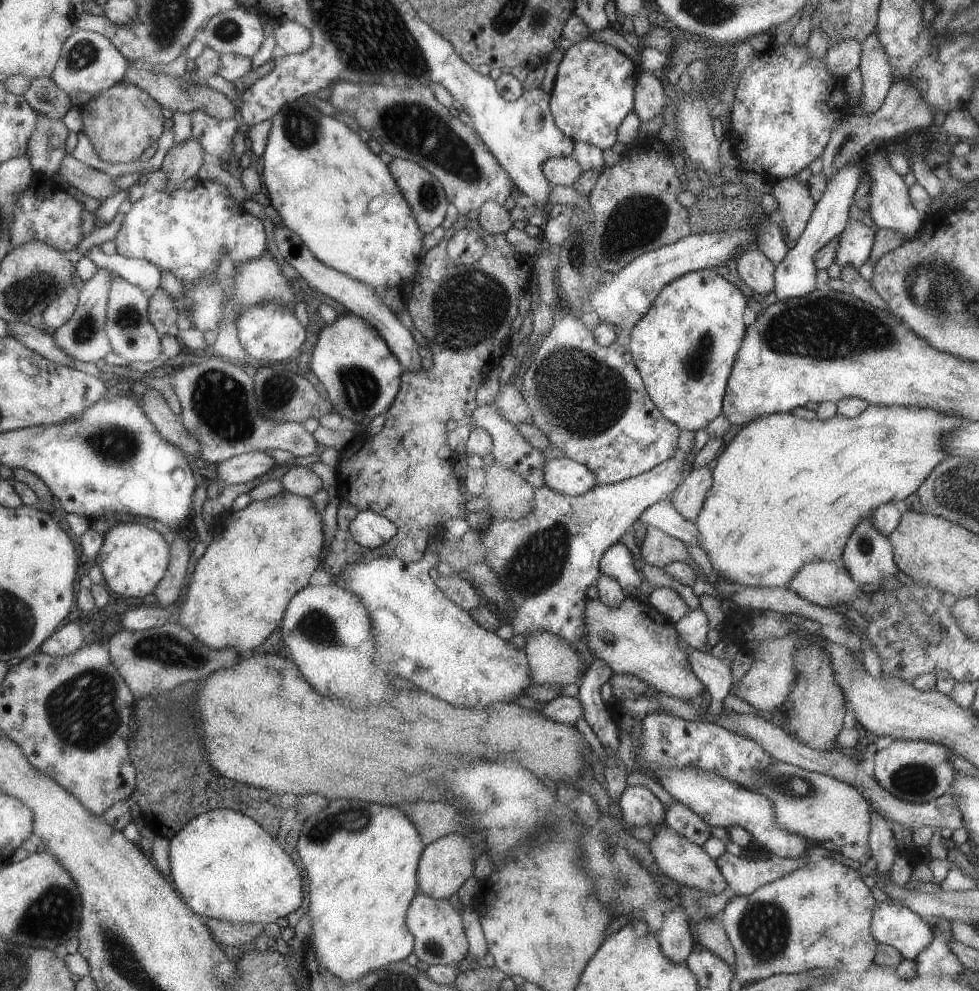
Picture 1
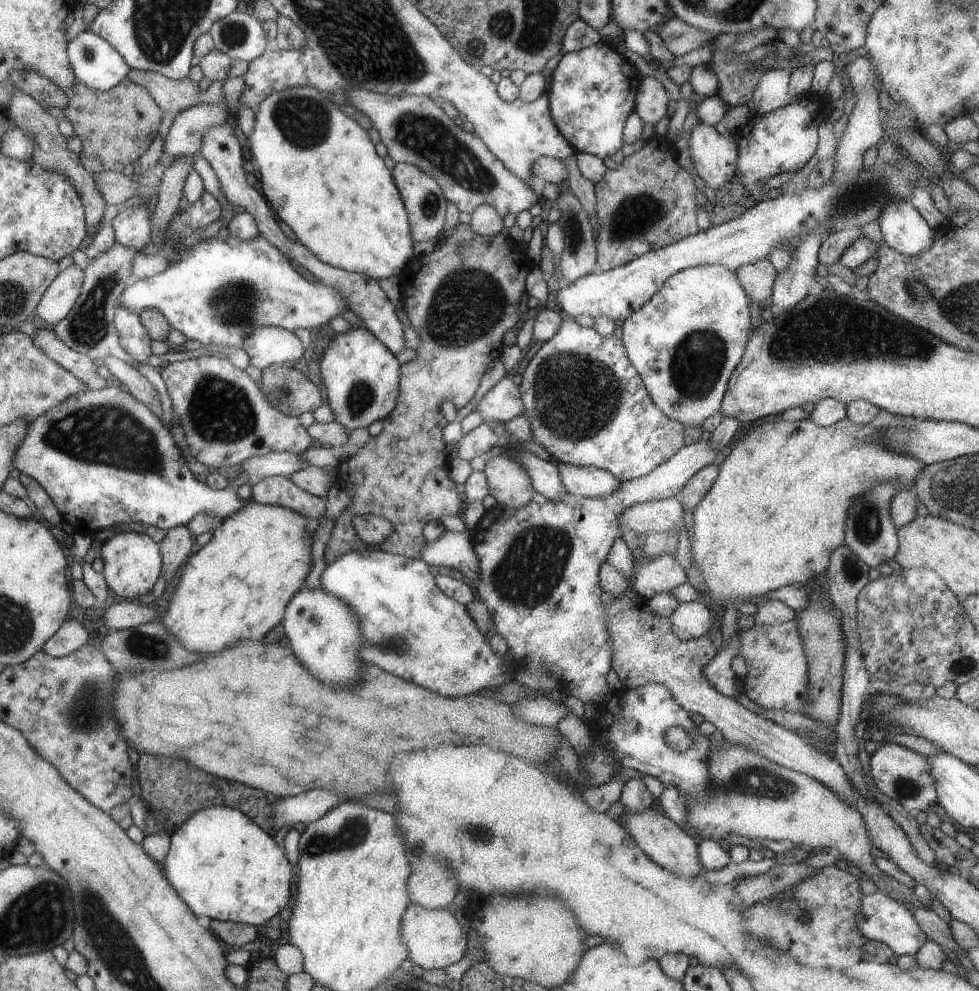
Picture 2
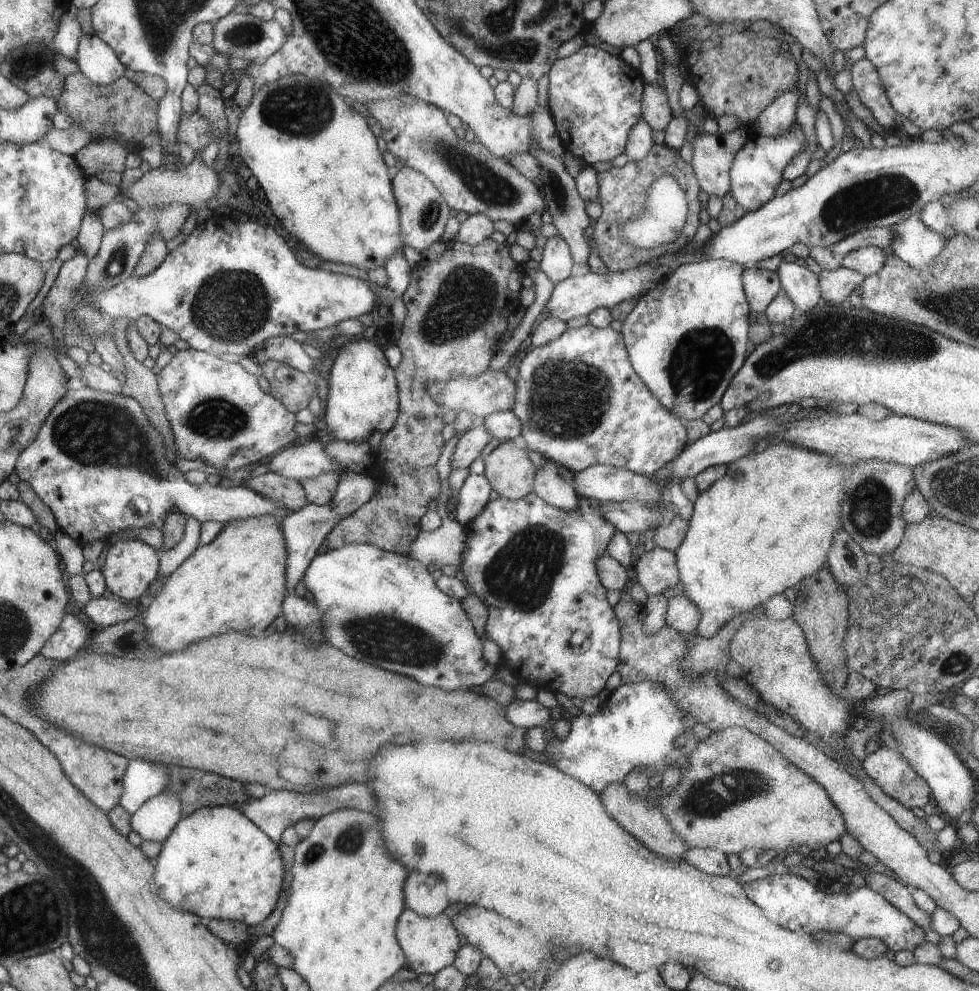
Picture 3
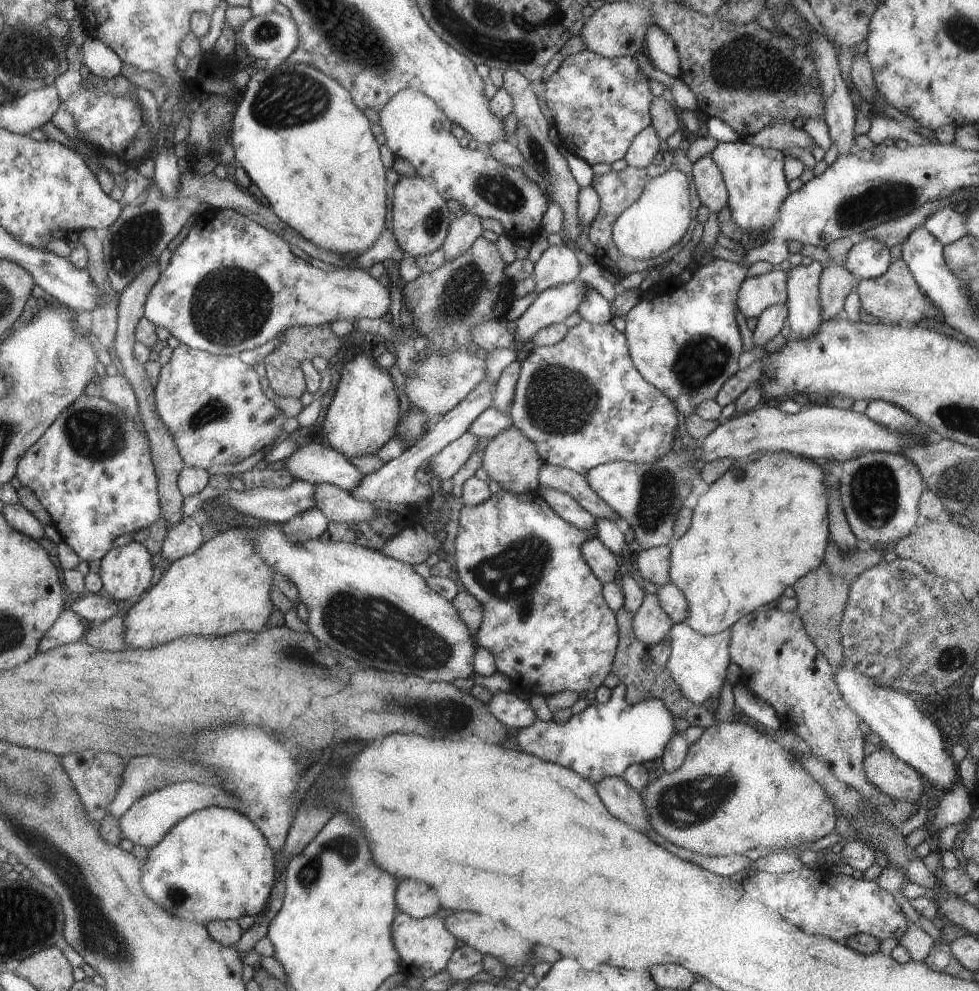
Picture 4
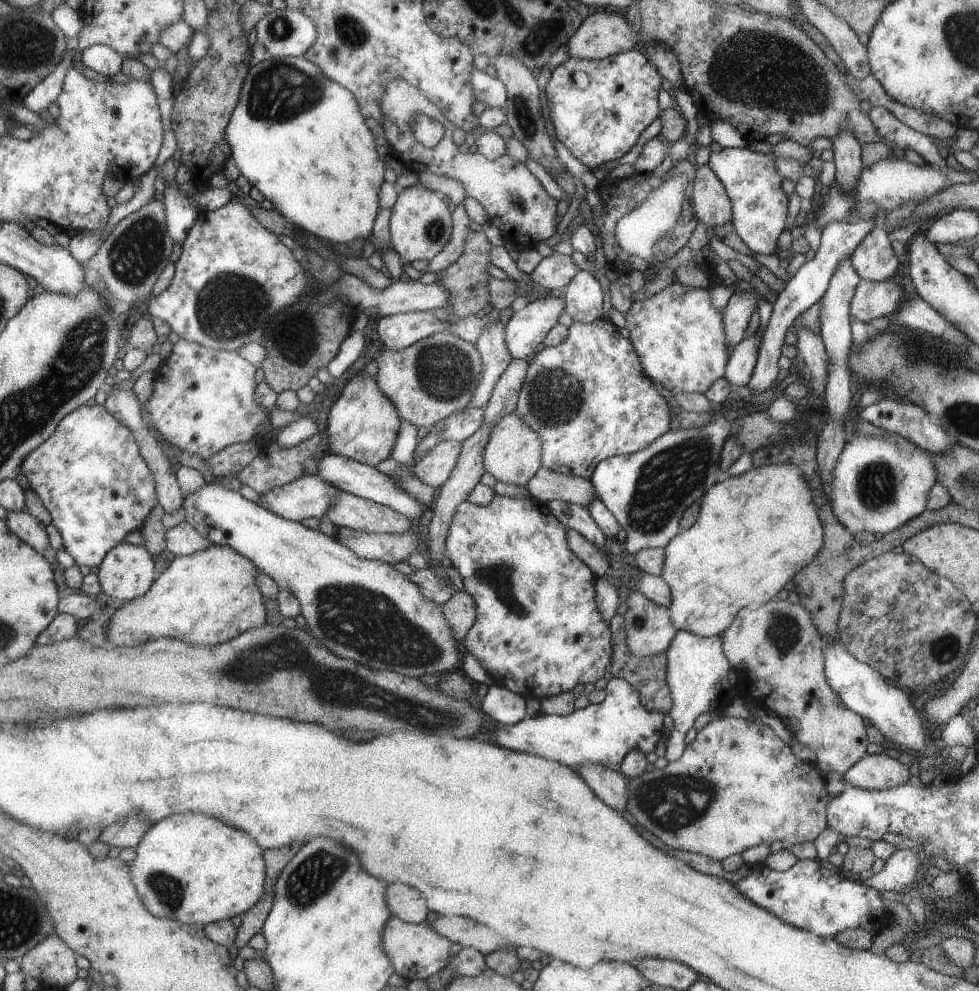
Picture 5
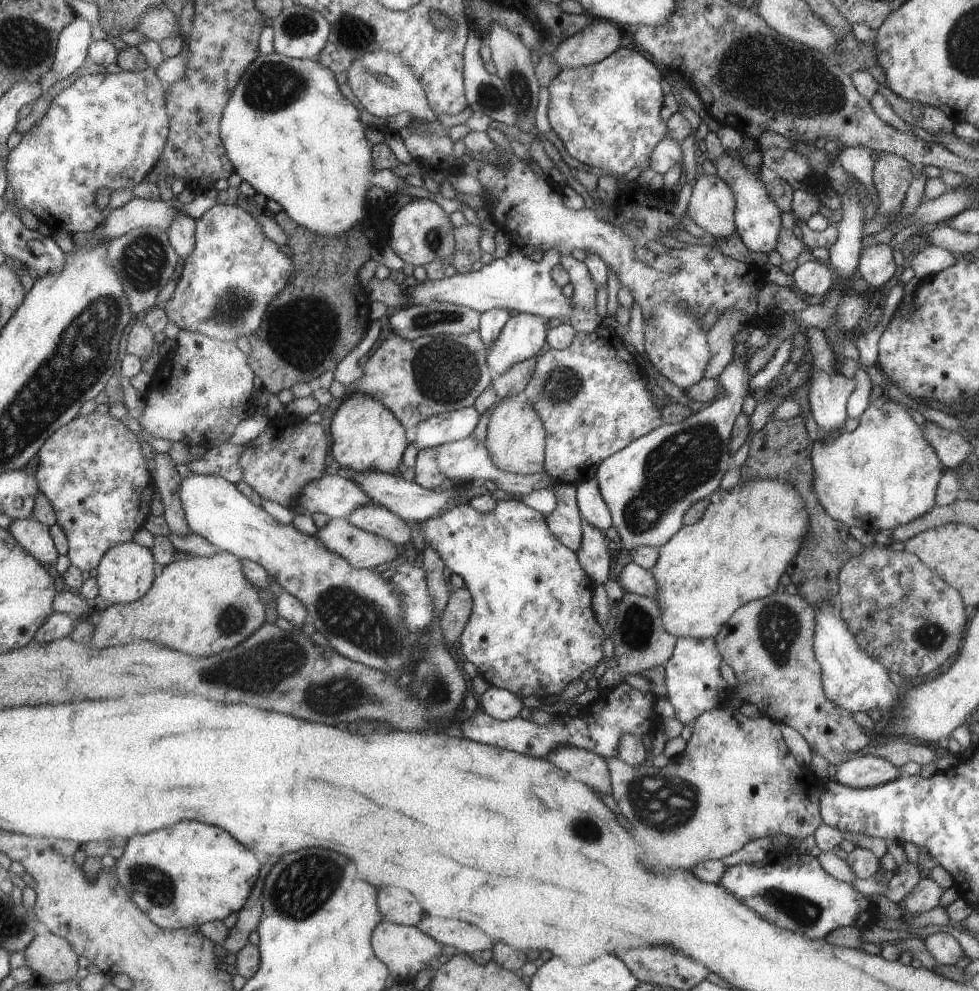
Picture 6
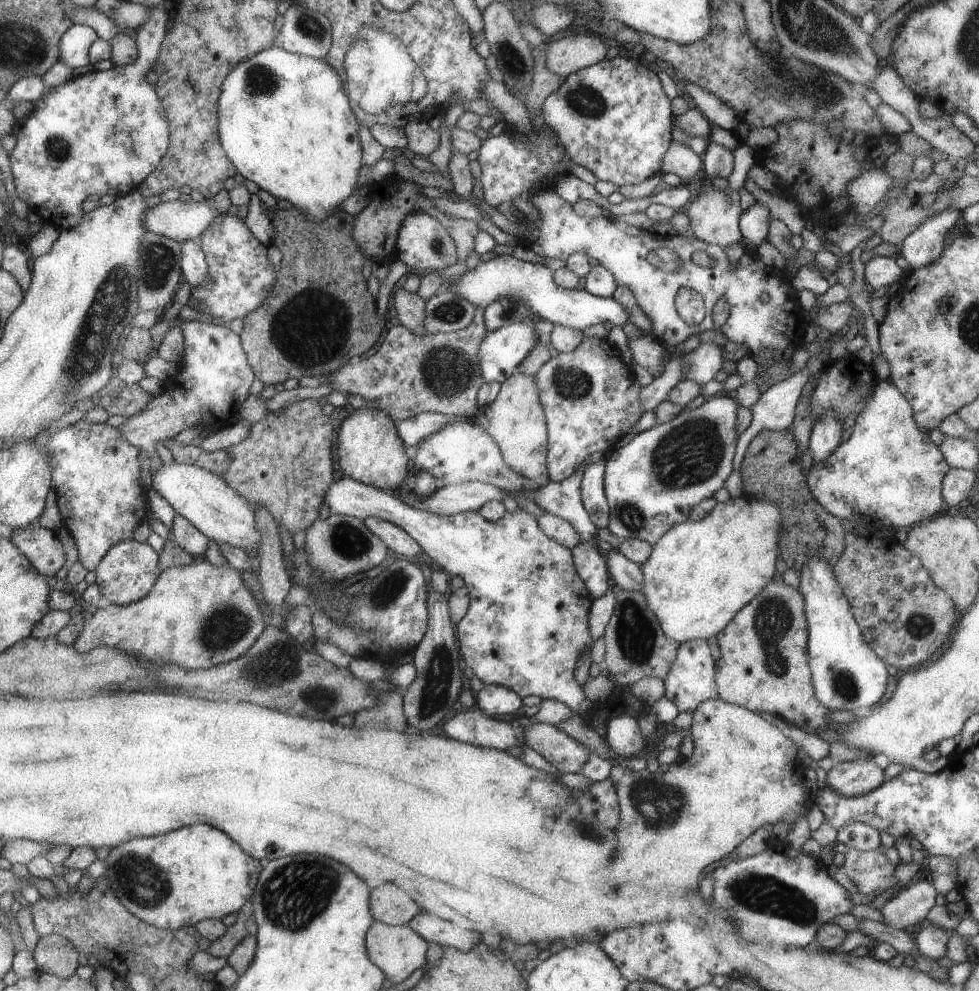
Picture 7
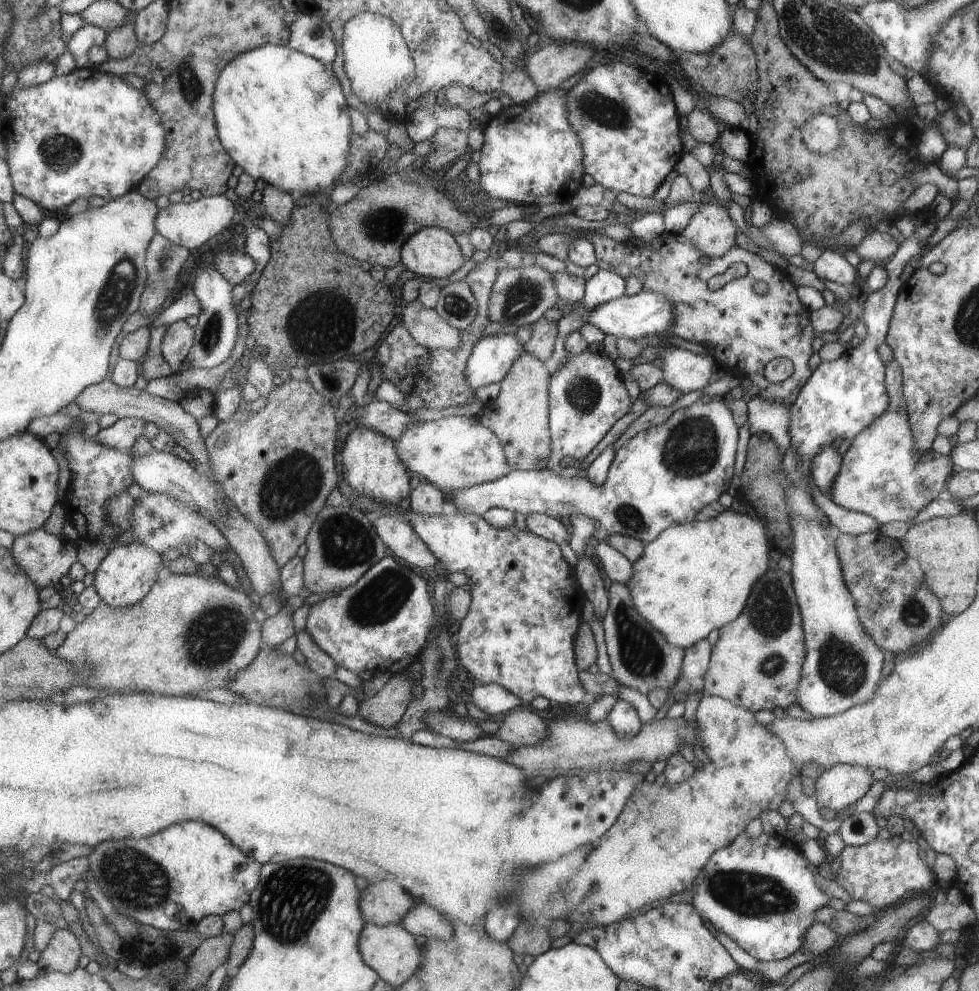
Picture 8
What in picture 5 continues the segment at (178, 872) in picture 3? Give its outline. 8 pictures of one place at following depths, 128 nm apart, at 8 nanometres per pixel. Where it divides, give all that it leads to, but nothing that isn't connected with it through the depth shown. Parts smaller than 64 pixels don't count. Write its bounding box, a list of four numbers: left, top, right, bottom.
[129,814,265,924]

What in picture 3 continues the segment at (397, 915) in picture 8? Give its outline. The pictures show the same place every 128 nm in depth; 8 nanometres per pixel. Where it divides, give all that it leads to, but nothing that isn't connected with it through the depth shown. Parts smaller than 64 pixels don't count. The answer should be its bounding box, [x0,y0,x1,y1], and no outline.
[404,872,448,917]

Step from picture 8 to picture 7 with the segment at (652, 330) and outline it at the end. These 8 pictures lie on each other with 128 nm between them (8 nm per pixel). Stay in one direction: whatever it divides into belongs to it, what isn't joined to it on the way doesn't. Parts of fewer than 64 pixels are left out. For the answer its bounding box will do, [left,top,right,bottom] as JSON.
[449,256,629,331]

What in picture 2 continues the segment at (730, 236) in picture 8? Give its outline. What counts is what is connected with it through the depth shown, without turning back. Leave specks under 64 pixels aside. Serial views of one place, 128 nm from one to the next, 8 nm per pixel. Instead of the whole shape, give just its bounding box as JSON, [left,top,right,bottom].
[687,122,739,191]

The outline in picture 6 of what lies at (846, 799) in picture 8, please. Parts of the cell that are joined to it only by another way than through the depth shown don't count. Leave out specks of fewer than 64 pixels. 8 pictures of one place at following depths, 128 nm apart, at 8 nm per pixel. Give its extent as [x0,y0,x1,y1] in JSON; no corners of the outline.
[831,755,899,789]

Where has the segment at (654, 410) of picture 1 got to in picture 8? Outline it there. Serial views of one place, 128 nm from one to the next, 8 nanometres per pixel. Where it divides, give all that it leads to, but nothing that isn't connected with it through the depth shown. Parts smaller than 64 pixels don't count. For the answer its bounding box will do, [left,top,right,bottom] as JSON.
[547,352,629,478]

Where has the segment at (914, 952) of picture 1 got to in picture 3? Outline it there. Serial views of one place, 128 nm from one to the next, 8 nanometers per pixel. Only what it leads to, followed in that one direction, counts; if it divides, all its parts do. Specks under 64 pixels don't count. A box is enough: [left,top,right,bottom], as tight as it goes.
[743,874,924,951]

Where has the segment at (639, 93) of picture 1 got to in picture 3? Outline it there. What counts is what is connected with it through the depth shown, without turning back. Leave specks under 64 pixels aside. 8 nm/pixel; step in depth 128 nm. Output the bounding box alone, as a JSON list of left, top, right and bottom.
[642,85,671,132]

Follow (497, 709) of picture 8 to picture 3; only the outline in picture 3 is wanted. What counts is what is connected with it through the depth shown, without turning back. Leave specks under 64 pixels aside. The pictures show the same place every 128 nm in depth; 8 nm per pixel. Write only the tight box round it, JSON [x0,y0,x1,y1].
[503,698,550,730]

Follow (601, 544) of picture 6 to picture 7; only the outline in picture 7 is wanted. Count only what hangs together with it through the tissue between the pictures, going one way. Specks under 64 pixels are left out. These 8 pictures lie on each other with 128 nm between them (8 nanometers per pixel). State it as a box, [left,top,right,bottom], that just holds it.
[571,538,609,600]

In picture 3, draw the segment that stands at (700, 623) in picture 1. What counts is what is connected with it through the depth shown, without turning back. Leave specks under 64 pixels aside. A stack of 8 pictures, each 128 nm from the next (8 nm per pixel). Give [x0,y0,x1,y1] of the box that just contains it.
[665,596,699,633]

